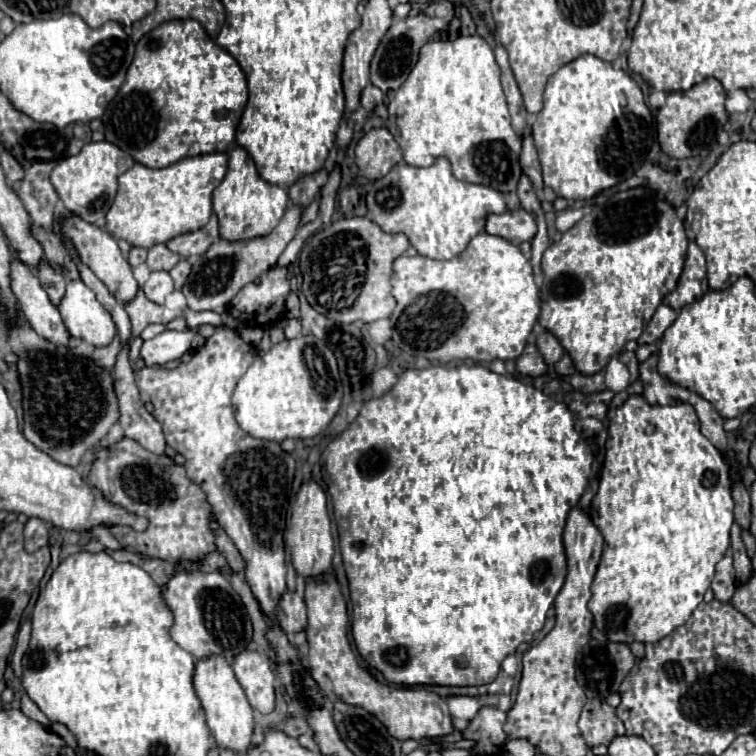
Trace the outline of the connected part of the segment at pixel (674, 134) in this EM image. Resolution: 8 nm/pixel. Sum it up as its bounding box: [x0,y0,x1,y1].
[657,78,725,158]

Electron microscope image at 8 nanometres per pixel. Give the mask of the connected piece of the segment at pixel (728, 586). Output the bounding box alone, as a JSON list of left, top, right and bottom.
[711,554,735,602]

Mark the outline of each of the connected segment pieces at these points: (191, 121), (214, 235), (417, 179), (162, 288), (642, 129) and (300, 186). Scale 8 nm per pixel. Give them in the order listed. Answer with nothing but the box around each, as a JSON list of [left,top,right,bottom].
[[103,20,247,168],[167,214,219,258],[365,158,505,260],[143,272,173,304],[531,54,655,200],[289,168,329,206]]

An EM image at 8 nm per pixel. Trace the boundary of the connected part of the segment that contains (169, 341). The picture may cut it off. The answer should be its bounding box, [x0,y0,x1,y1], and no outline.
[141,330,195,366]

